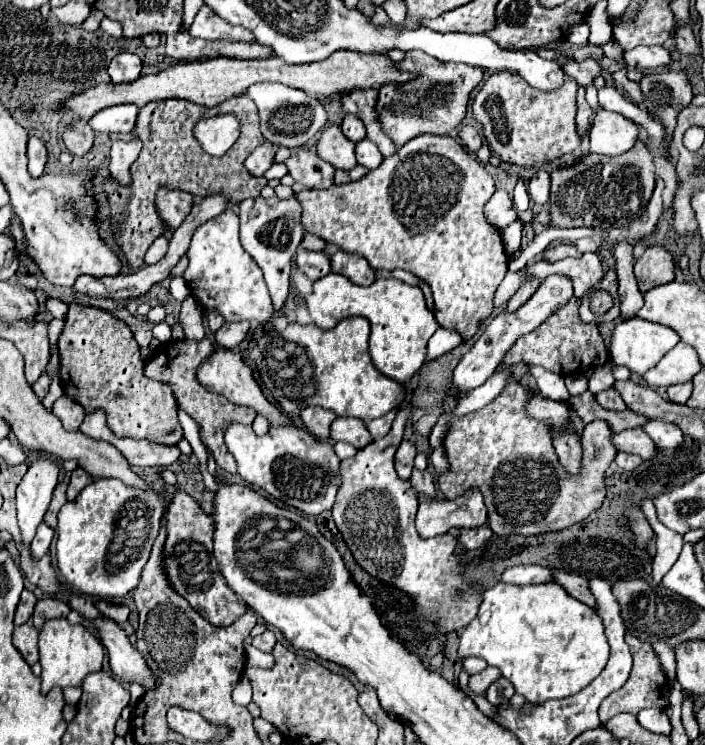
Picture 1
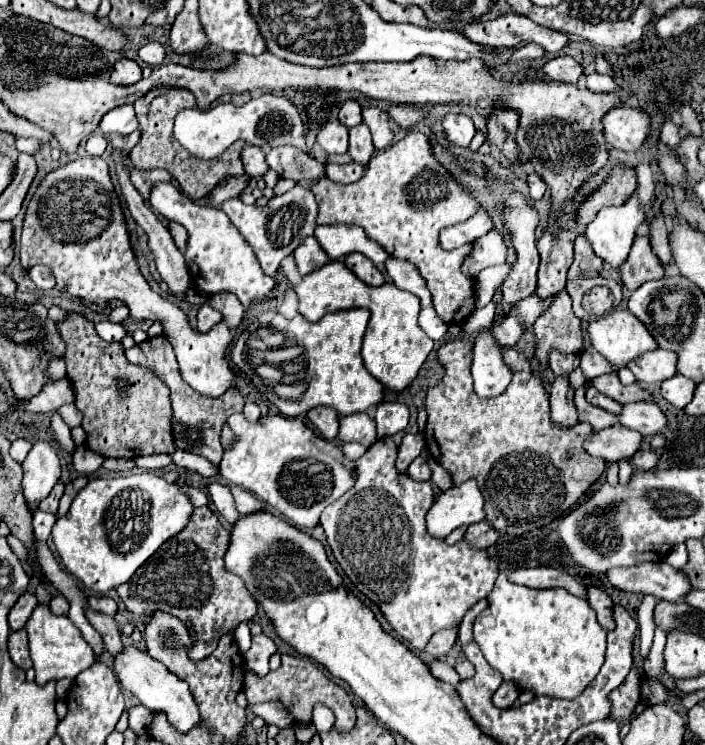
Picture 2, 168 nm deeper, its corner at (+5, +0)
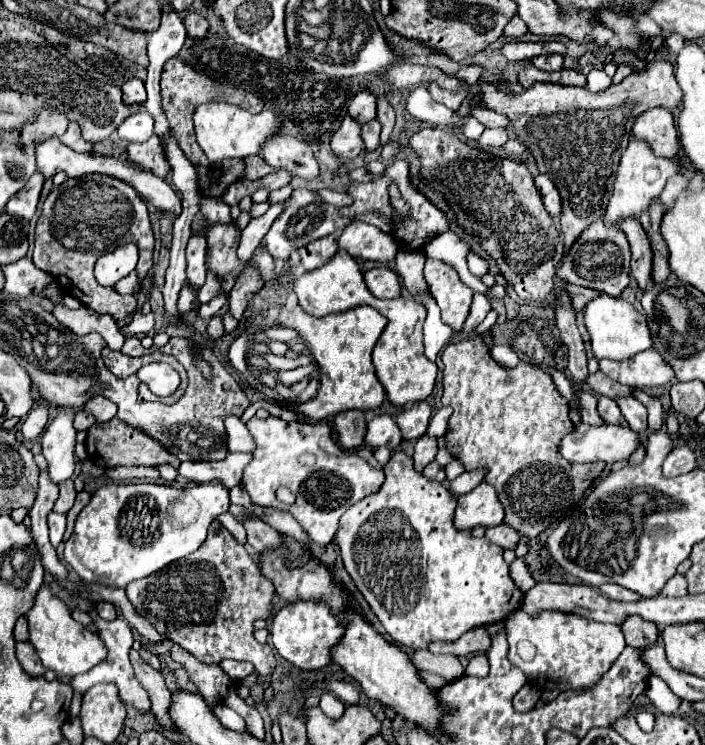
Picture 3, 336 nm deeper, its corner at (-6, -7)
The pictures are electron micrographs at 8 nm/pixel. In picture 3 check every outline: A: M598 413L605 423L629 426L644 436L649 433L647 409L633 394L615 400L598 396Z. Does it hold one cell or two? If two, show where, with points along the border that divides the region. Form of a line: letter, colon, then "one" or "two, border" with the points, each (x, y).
A: two, border (613, 400), (618, 404), (619, 410), (628, 425)

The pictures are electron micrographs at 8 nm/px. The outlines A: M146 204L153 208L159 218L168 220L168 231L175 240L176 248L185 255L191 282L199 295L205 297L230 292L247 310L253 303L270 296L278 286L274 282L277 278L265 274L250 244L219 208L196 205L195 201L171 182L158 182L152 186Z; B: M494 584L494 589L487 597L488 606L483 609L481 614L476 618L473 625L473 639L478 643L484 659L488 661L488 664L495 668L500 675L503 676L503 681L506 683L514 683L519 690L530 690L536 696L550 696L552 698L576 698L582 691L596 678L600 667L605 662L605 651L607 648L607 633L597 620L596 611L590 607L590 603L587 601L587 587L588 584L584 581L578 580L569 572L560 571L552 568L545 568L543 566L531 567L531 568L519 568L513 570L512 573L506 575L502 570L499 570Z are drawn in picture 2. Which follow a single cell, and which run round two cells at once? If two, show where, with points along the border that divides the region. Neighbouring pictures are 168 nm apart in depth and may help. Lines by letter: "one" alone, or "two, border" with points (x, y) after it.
A: two, border (169, 222), (179, 223), (187, 232), (185, 254)
B: two, border (509, 575), (508, 578), (519, 585), (536, 589), (563, 587), (574, 595), (586, 600)

